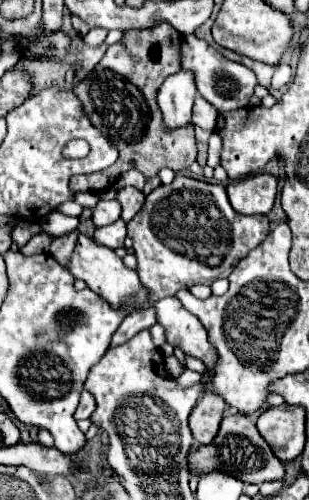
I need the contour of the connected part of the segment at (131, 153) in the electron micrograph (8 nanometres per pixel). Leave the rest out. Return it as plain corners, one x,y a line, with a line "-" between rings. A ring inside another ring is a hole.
160,21
150,29
128,29
124,31
122,41
108,47
104,59
94,67
94,71
80,83
78,99
82,103
88,119
102,131
106,139
118,149
118,161
98,173
80,175
70,179
72,191
88,191
100,193
102,189
110,189
120,173
138,169
146,177
154,177
162,167
170,167
172,171
182,171
190,163
196,161
196,137
194,125
180,127
176,131
168,131
164,127
160,107
156,103
156,91
162,81
180,71
180,43
182,35
170,25

